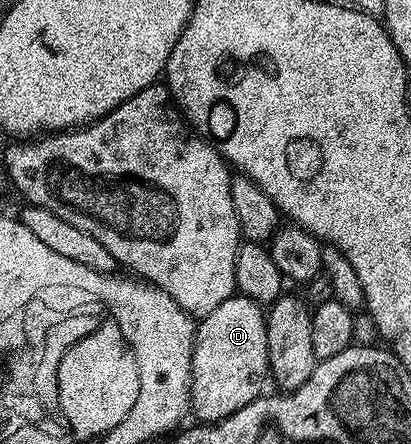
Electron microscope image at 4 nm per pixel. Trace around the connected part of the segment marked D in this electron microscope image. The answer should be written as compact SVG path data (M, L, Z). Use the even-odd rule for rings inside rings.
M234 293L196 324L189 402L192 414L197 414L202 424L218 423L223 417L231 417L235 409L251 405L251 401L263 394L264 387L261 386L265 379L267 383L269 375L265 316L262 304L246 295Z

